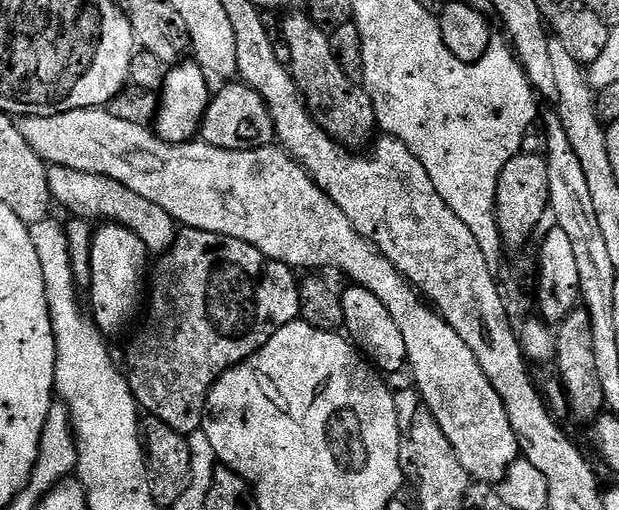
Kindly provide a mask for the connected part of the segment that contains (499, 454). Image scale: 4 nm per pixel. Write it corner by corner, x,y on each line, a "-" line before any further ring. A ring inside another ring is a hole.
107,108
75,110
74,112
62,112
61,114
26,114
16,122
16,127
18,132
22,134
22,140
26,140
26,144
30,144
30,148
34,148
34,152
38,152
40,159
48,166
74,168
78,172
90,172
94,176
110,176
110,180
118,180
118,184
126,184
126,188
130,188
130,192
138,192
138,196
146,196
146,200
166,208
166,212
170,212
172,219
181,227
189,226
206,232
218,232
222,236
234,236
234,240
242,240
246,244
258,248
258,252
262,252
267,258
278,260
297,271
304,270
300,272
316,272
319,271
316,270
319,266
329,266
332,270
341,270
346,277
352,278
348,280
351,280
355,285
374,292
374,296
378,296
378,300
382,300
382,304
386,304
386,312
390,312
390,316
394,316
394,324
402,332
402,340
406,344
406,356
408,357
407,369
412,370
412,378
416,381
414,386
422,399
423,405
434,416
434,420
438,420
442,432
446,432
446,440
450,440
450,444
454,444
454,452
458,452
458,460
462,460
462,468
466,468
469,479
476,481
477,478
480,482
499,483
500,479
504,477
504,473
507,472
508,465
516,461
520,449
518,448
518,440
510,428
510,418
506,416
502,396
498,396
498,392
494,392
494,384
490,384
490,380
486,380
486,372
482,372
478,360
474,360
474,354
470,352
470,348
466,348
462,336
458,336
458,332
454,332
454,328
450,328
450,324
446,324
443,316
436,313
435,309
421,297
416,287
401,276
398,268
394,268
394,264
390,264
390,260
386,260
386,256
382,256
380,251
368,239
362,237
356,231
354,224
350,224
350,220
346,220
346,212
342,212
342,208
338,208
338,204
334,204
334,200
330,200
330,196
326,196
326,192
322,192
322,188
318,188
316,181
279,145
273,144
262,148
250,148
249,150
227,150
226,148
214,148
203,140
169,144
163,142
148,126
139,126
138,124
130,124
126,120
118,120
118,116
111,114

